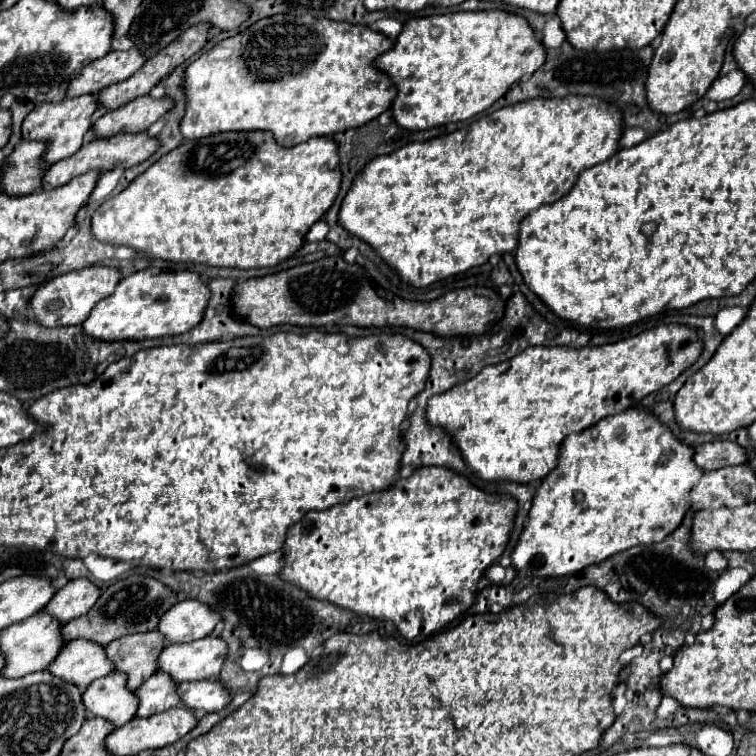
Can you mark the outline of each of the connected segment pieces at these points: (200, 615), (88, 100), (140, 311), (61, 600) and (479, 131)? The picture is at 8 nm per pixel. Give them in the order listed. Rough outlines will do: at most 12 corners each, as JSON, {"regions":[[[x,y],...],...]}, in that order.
{"regions":[[[188,599],[160,617],[166,645],[206,637],[220,621],[208,605]],[[92,95],[42,103],[22,123],[44,141],[42,163],[76,153],[92,127]],[[150,267],[122,279],[82,321],[96,341],[180,335],[208,287]],[[88,579],[68,581],[42,611],[64,625],[88,613],[100,589]],[[594,97],[376,157],[338,225],[428,287],[618,151]]]}

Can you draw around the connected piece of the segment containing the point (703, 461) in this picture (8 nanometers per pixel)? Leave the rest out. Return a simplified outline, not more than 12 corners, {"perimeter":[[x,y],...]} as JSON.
{"perimeter":[[710,441],[696,449],[702,471],[744,463],[732,441]]}

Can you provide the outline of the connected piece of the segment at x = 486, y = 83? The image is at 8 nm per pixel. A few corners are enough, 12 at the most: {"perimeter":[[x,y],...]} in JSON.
{"perimeter":[[524,17],[410,19],[376,57],[394,123],[482,113],[542,63]]}

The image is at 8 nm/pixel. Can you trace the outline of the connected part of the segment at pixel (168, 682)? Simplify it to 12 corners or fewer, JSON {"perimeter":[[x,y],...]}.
{"perimeter":[[156,671],[134,693],[138,717],[180,703],[176,683]]}

